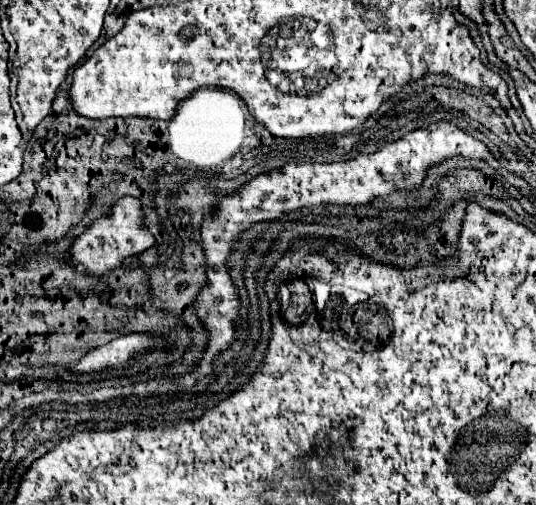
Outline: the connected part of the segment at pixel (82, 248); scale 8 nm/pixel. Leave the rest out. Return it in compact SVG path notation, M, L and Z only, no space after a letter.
M126 196L114 204L110 218L96 220L80 238L76 238L76 242L72 246L70 264L74 264L74 266L86 264L86 270L90 274L102 274L104 270L114 270L116 266L120 266L122 258L140 254L146 248L150 248L152 244L154 244L154 236L142 224L140 200Z

